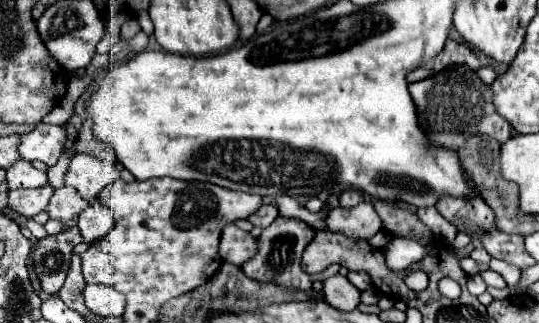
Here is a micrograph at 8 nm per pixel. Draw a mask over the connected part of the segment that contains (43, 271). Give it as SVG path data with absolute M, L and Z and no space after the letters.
M67 227L65 233L49 235L37 243L32 252L32 260L43 291L55 295L63 287L73 248L81 241L83 237L79 227Z

